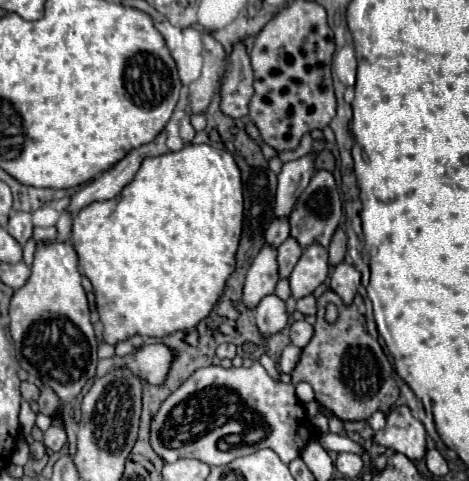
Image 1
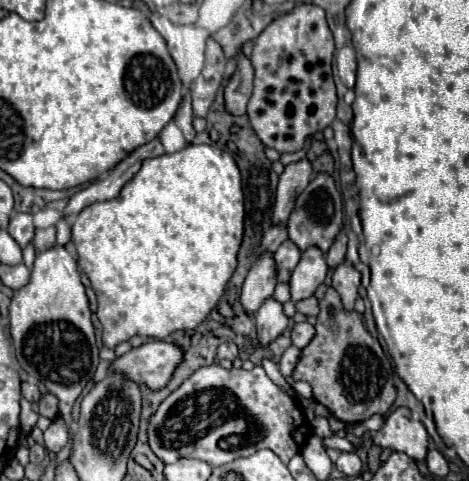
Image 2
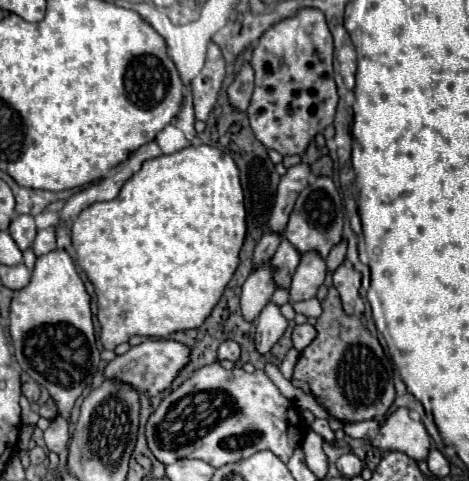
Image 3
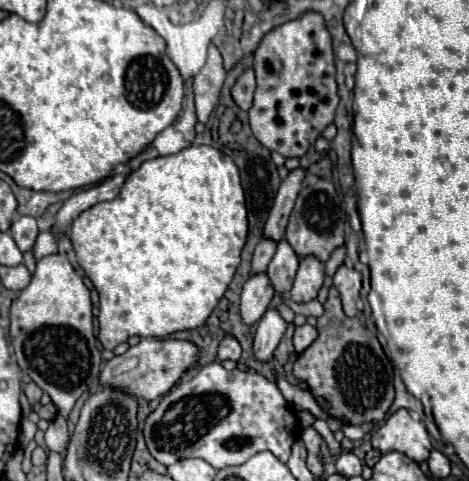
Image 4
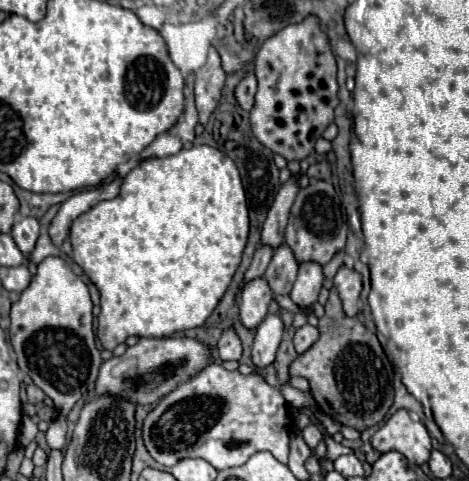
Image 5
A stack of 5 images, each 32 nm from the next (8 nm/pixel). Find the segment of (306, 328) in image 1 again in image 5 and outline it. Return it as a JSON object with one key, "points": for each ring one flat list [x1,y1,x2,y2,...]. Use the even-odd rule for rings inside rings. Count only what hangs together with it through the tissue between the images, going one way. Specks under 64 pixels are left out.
{"points":[[304,324,302,328,298,328,296,334,294,334,294,348,296,348,296,352,304,354,318,340,318,336,320,336,318,330,314,326,310,326,310,324]]}

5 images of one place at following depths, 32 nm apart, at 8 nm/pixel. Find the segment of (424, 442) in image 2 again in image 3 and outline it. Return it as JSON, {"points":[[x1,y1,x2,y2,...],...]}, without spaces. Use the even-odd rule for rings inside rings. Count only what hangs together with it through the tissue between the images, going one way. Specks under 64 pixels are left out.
{"points":[[398,408,380,426,372,444,382,452,398,450,408,454,412,460,426,460,430,448,430,436,422,422,410,418,408,408]]}

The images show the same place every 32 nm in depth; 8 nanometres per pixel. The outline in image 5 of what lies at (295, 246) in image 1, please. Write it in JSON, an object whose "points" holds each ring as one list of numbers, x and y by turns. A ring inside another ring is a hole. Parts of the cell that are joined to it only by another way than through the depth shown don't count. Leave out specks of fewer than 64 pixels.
{"points":[[282,242,272,256,272,262,268,264,264,278,268,280,270,288,276,294,290,294,296,274,298,274,298,262,296,262,292,250,288,248,288,244]]}

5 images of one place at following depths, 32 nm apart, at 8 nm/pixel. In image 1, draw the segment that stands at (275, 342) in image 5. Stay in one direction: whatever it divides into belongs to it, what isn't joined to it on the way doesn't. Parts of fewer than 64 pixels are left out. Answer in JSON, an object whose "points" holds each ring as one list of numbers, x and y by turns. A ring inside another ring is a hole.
{"points":[[268,294,260,300,260,304,254,310,256,324,264,336,280,332,288,324,288,312,286,302,278,298,276,294]]}

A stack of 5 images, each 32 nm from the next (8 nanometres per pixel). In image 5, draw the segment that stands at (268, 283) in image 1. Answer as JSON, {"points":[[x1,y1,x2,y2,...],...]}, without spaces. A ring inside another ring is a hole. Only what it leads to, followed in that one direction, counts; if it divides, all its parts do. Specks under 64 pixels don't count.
{"points":[[254,278,242,288,240,298,240,320,246,328,256,328,260,320,268,314,268,304,272,300,272,288,266,278]]}

